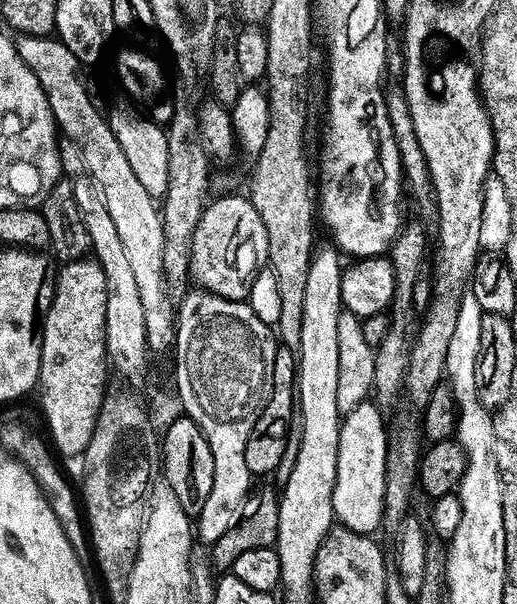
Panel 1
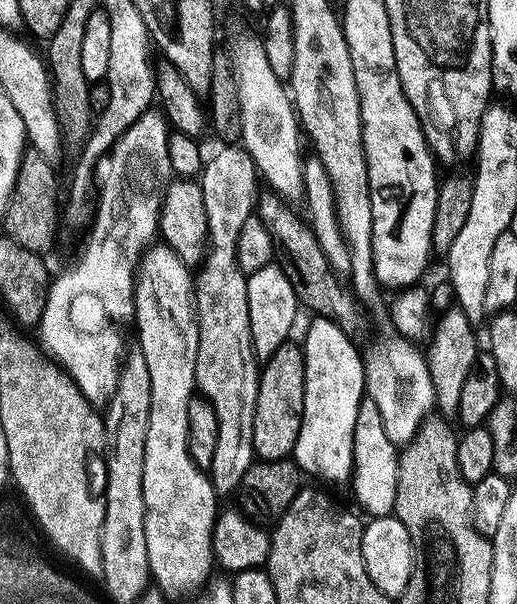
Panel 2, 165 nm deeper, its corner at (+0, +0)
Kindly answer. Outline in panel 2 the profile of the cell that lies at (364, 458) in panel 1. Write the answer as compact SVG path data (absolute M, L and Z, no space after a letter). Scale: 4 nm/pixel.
M365 399L357 420L357 432L354 434L353 462L355 475L351 487L356 487L356 500L369 512L369 517L393 515L395 498L398 497L400 455L397 446L392 444L382 422L381 411L372 400Z

